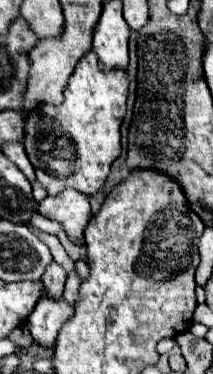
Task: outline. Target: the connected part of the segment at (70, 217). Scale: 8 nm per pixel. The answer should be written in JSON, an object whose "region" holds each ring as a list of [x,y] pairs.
{"region":[[[65,189],[61,195],[53,197],[51,201],[43,199],[39,203],[39,213],[43,217],[59,221],[61,227],[65,229],[67,237],[73,243],[83,245],[83,229],[91,217],[91,207],[83,193]]]}

